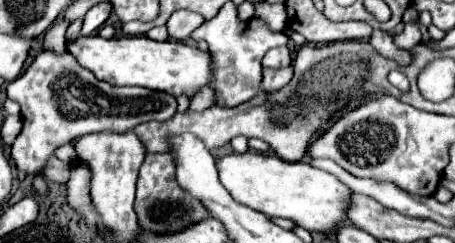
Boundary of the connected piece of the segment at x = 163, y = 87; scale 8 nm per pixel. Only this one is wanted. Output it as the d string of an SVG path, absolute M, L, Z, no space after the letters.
M88 36L68 42L68 52L74 54L82 66L94 72L96 78L112 86L142 86L172 94L174 98L184 94L190 100L202 86L208 86L212 80L210 54L176 40L156 42L146 36L122 36L104 40L100 36Z

